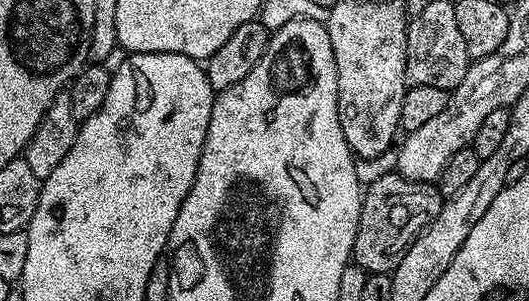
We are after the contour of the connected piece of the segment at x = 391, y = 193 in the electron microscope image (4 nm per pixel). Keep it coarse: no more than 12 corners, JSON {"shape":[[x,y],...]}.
{"shape":[[368,183],[352,261],[392,274],[439,216],[434,183]]}

